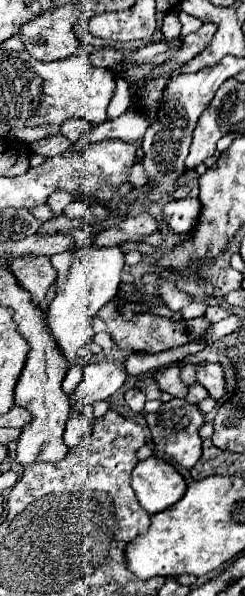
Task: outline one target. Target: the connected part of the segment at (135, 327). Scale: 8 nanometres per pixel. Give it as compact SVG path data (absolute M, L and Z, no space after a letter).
M115 302L105 304L99 310L99 314L95 316L95 330L97 332L109 332L113 336L117 348L125 348L125 350L131 350L131 352L147 352L147 354L157 354L157 352L163 352L163 350L185 346L185 344L189 344L193 340L203 338L203 334L209 328L211 328L211 322L207 318L203 318L203 316L201 318L193 318L193 320L173 322L173 320L159 318L159 316L153 316L153 314L139 314L133 320L125 320L117 312Z

